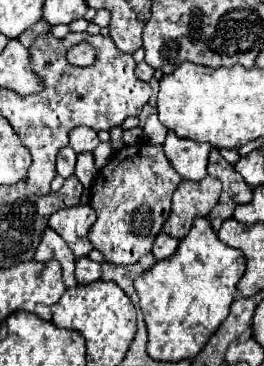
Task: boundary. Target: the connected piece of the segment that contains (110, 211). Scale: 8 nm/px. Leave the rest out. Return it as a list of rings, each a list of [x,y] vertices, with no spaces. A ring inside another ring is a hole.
[[[132,143],[116,151],[108,165],[98,171],[90,189],[90,205],[98,215],[88,231],[94,249],[114,265],[138,263],[142,255],[152,251],[152,243],[170,215],[172,193],[180,181],[182,177],[164,157],[162,145]]]

